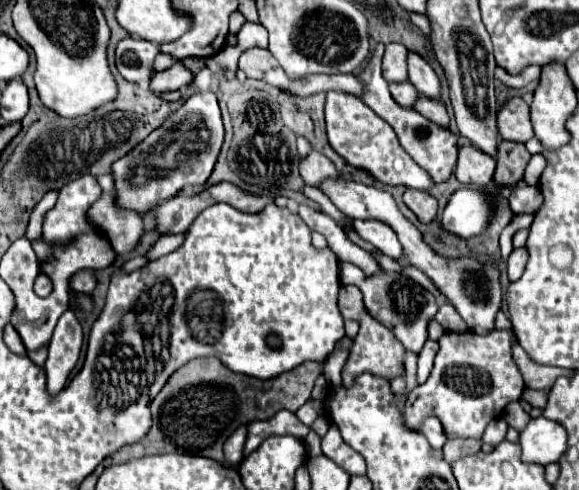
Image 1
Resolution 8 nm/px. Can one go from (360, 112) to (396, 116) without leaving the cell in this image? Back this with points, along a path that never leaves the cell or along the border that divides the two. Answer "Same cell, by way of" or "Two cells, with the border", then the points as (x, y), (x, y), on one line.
Two cells, with the border (359, 96), (367, 106), (370, 106), (385, 122), (389, 123), (389, 126), (395, 131), (402, 149), (405, 149), (405, 152), (418, 164), (418, 167)

